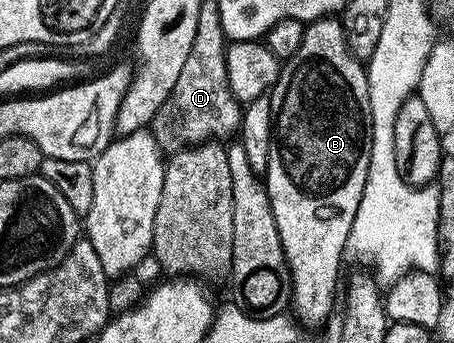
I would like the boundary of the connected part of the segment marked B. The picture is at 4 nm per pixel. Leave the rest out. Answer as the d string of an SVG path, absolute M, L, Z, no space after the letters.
M337 16L317 18L308 23L302 32L302 42L298 51L290 58L284 59L281 74L271 91L271 112L273 113L273 143L269 149L269 166L266 168L263 181L265 191L269 194L271 212L275 216L275 224L279 228L279 238L283 244L285 259L289 265L289 279L293 282L291 314L302 327L321 326L329 318L333 310L333 300L338 299L337 277L341 274L341 253L346 253L349 244L351 224L355 224L355 214L359 212L359 200L363 200L363 188L367 184L367 172L371 160L371 144L373 143L373 108L371 105L371 88L367 84L367 70L362 59L357 58L347 48L345 29L341 27L341 19Z

